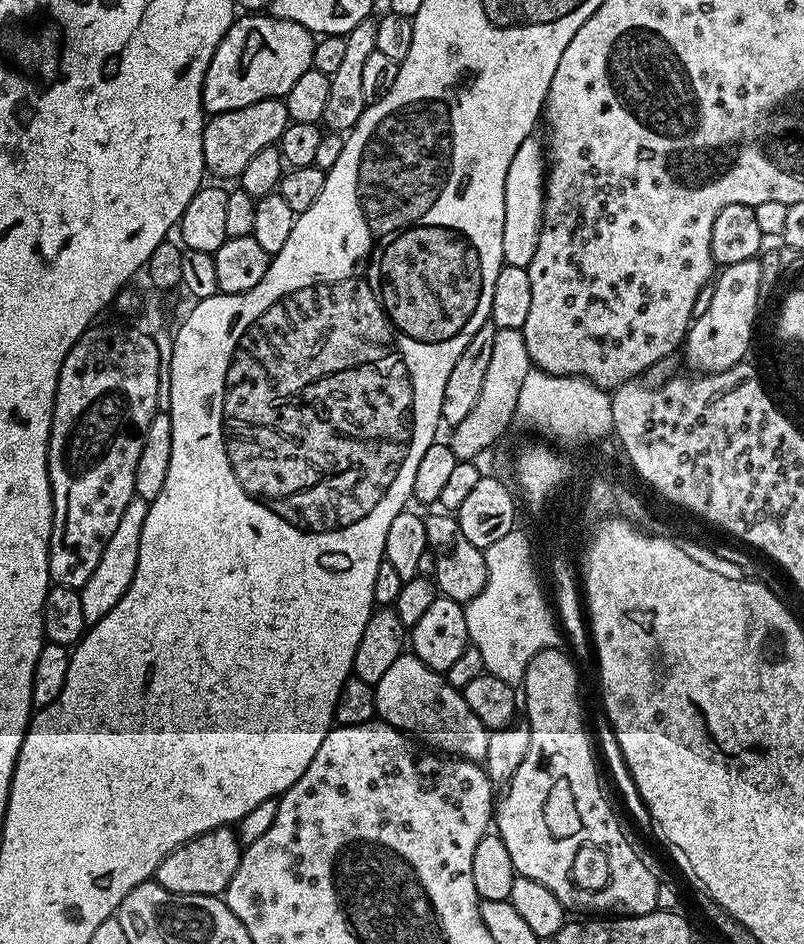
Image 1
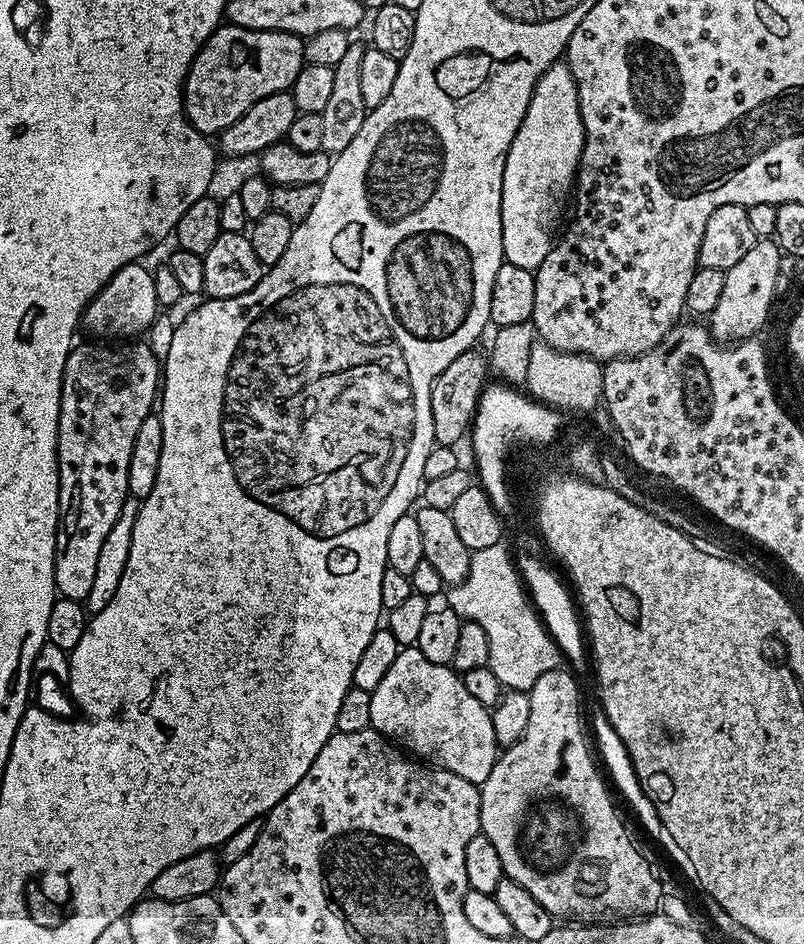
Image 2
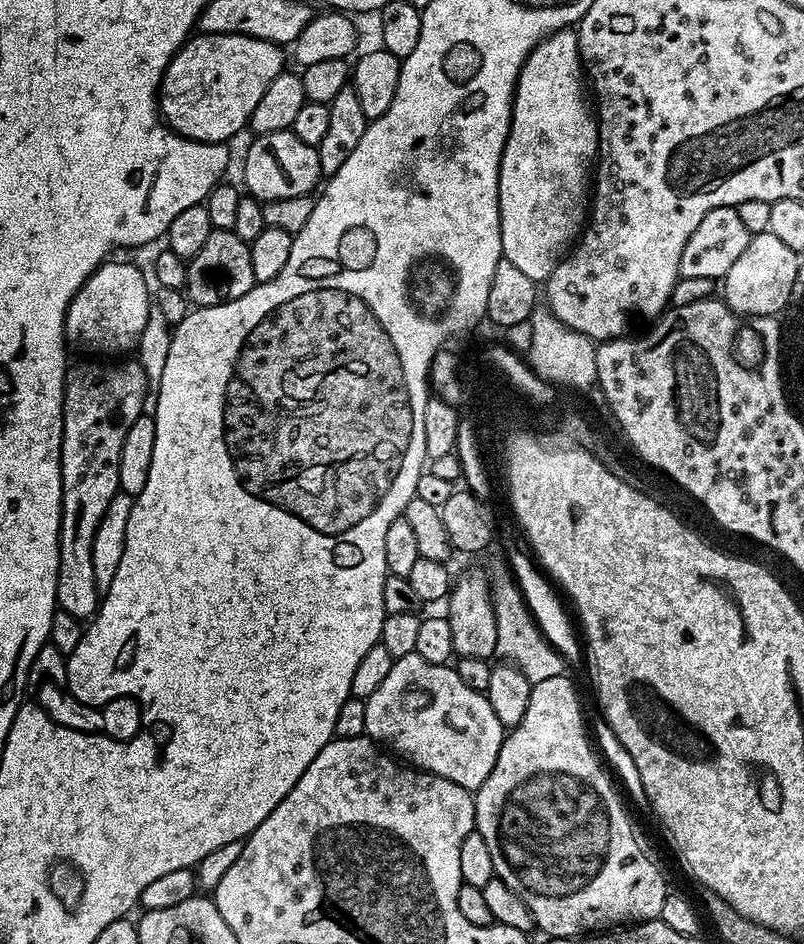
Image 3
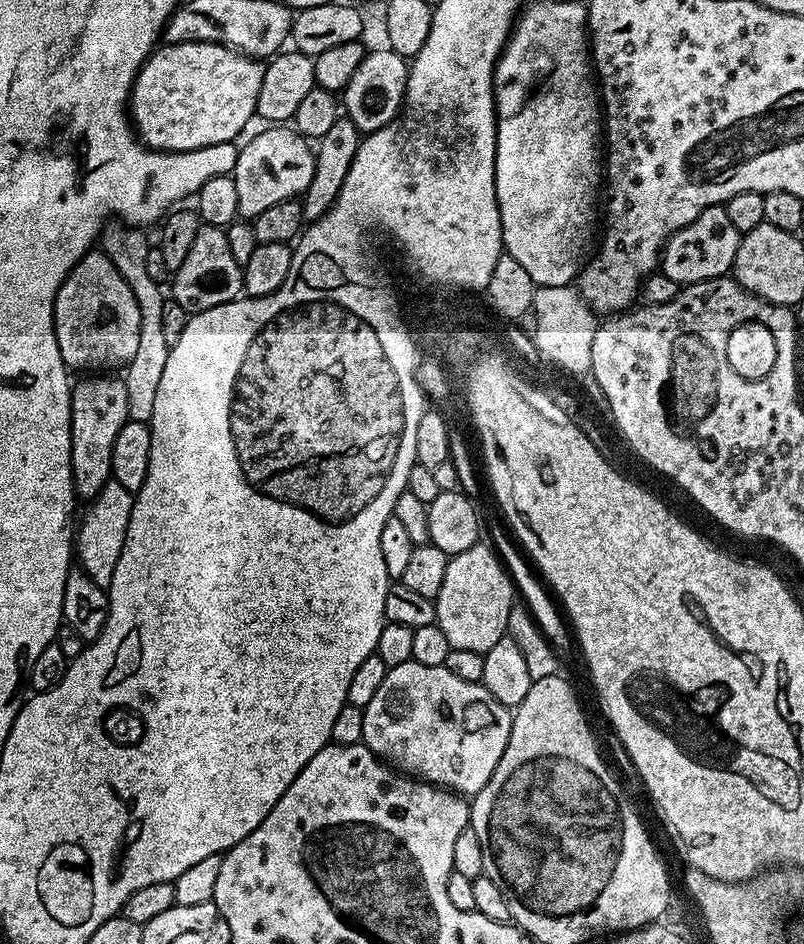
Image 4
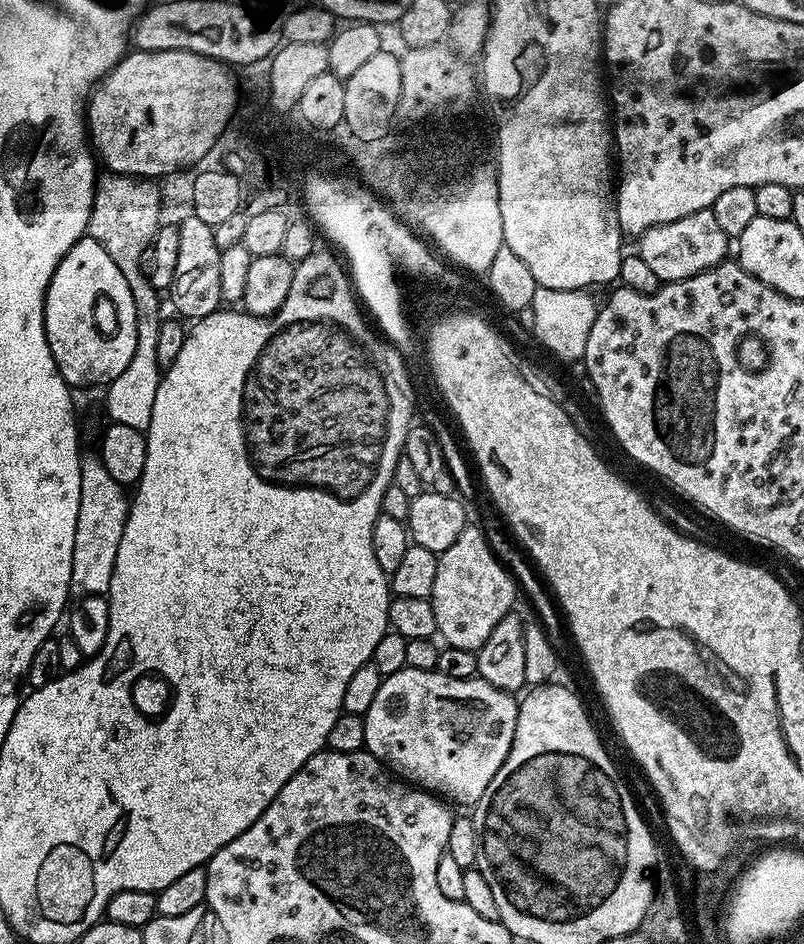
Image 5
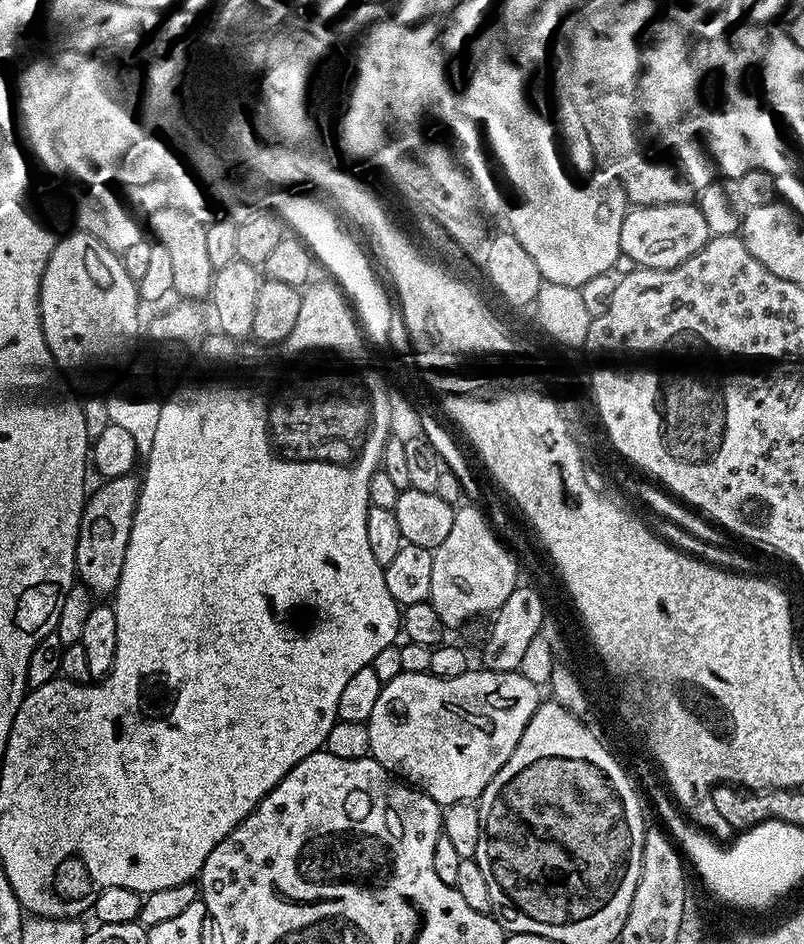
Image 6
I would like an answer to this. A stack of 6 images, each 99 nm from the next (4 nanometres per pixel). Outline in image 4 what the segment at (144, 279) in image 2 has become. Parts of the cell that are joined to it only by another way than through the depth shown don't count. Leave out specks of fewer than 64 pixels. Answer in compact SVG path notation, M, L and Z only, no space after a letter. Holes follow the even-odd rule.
M100 250L89 252L72 267L56 295L52 317L58 350L69 369L116 370L112 368L118 367L119 364L127 366L137 353L140 326L138 302L135 301L134 294L128 288L126 281L111 264L110 258Z

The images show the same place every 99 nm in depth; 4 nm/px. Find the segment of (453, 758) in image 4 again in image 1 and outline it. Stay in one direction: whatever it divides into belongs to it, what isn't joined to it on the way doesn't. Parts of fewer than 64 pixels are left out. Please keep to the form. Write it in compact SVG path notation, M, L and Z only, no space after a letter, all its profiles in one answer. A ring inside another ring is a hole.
M415 654L400 655L374 687L376 715L385 724L423 742L437 753L477 762L486 758L490 729L478 718L478 714L474 714L474 710L470 710L463 691L455 688L447 675L435 672Z

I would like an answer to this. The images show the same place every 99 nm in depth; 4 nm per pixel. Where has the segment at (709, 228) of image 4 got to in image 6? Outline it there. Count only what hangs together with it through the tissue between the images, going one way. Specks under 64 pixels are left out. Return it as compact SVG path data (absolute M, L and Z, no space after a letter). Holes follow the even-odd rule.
M695 203L638 204L629 207L620 227L620 251L642 268L673 268L698 254L708 243L710 233L702 210Z

